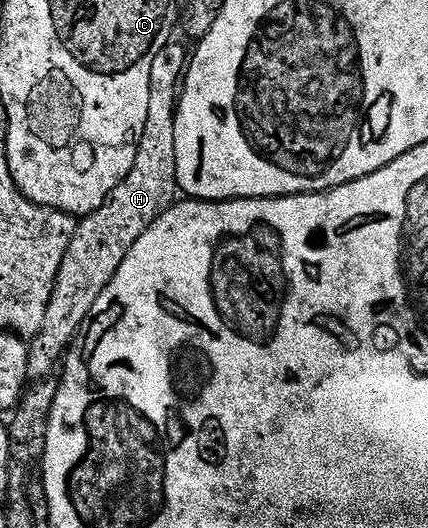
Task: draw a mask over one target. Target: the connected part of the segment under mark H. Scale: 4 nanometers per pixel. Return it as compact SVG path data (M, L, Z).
M172 40L157 52L153 68L149 72L149 120L145 120L145 132L141 132L141 144L137 148L137 160L133 168L113 192L97 208L97 212L84 214L78 219L73 240L69 240L69 252L61 260L53 296L45 310L41 332L30 339L27 355L31 380L52 377L51 369L60 365L70 345L75 341L84 322L87 321L97 296L105 292L109 280L117 276L121 260L129 256L129 248L137 244L141 232L157 220L168 208L174 206L180 193L177 180L177 140L175 139L175 112L179 109L179 96L189 65L189 50L178 40Z

